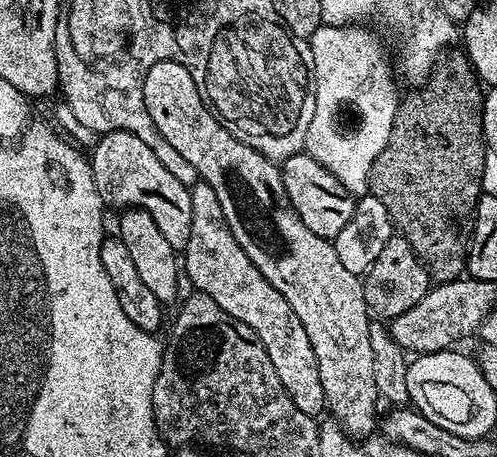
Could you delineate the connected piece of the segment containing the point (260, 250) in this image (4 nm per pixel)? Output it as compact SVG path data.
M160 61L148 69L144 77L144 105L148 109L148 117L152 117L152 125L172 145L172 149L177 149L180 157L196 169L201 182L212 185L216 193L216 198L220 201L220 209L224 213L224 221L228 229L232 229L232 237L248 253L252 265L268 277L268 281L288 305L300 317L300 325L304 325L304 333L308 333L308 341L312 341L312 353L316 353L316 365L320 369L320 385L324 385L324 397L326 406L333 422L342 426L347 435L355 441L363 441L374 431L374 418L378 415L378 403L380 396L377 391L375 374L372 371L372 348L369 340L369 325L372 320L370 310L366 307L364 301L364 289L362 288L361 278L348 269L344 269L344 264L340 262L340 257L336 257L336 249L333 242L324 237L316 237L304 221L294 211L294 208L288 205L286 190L283 185L252 185L248 183L240 169L238 161L244 157L250 159L248 167L254 167L260 157L256 157L256 149L244 145L224 125L218 120L217 114L210 110L205 101L202 89L192 81L192 73L184 69L176 61Z

